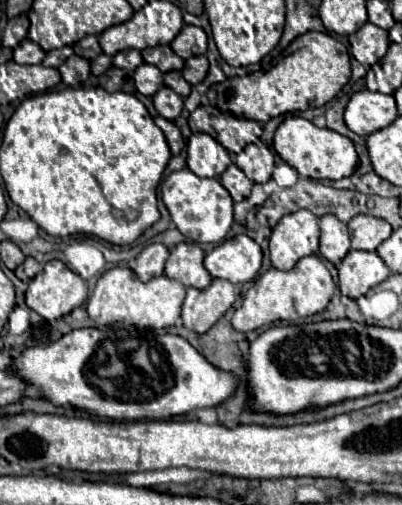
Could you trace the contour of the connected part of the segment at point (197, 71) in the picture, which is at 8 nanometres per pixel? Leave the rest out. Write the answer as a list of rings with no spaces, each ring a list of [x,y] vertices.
[[[193,56],[191,60],[185,62],[185,68],[181,70],[181,74],[183,74],[183,78],[185,78],[189,84],[195,86],[195,84],[199,84],[199,82],[205,78],[207,68],[209,68],[209,62],[207,62],[205,56]]]

